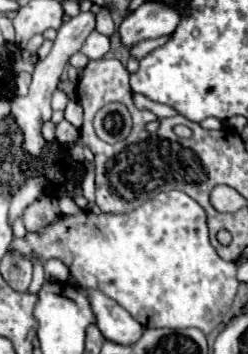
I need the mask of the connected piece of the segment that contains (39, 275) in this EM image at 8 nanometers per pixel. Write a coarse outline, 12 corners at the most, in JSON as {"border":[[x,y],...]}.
{"border":[[35,257],[35,273],[29,291],[37,293],[45,281],[43,263]]}

